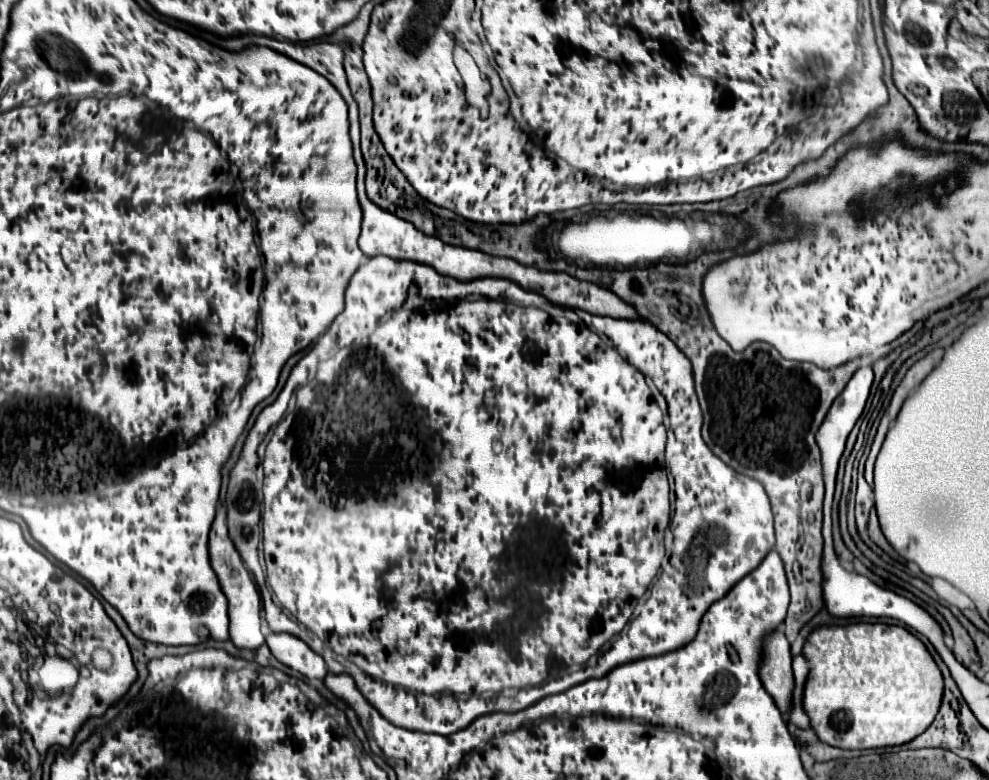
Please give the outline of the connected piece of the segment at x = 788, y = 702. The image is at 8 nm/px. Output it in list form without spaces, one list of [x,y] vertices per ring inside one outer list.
[[[772,632],[764,642],[764,660],[760,668],[760,678],[766,692],[774,698],[778,710],[782,710],[782,718],[788,722],[788,714],[792,710],[792,694],[794,694],[794,678],[792,678],[792,654],[790,644],[784,632]]]

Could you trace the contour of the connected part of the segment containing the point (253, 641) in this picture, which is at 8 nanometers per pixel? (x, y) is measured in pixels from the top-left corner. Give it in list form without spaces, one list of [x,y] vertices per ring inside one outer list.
[[[222,506],[212,522],[210,538],[208,538],[208,554],[210,554],[210,566],[218,576],[220,588],[224,596],[228,598],[228,618],[230,618],[230,640],[236,648],[246,648],[246,650],[256,650],[264,644],[264,634],[260,630],[260,596],[250,580],[250,574],[240,558],[240,554],[234,550],[234,544],[228,536],[226,528],[226,508]]]

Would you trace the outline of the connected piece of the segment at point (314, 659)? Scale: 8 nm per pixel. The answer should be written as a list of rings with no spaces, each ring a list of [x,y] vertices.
[[[268,634],[266,644],[274,654],[274,658],[284,666],[300,672],[306,678],[318,678],[318,680],[326,678],[328,670],[324,660],[314,650],[310,650],[302,640],[290,634]]]

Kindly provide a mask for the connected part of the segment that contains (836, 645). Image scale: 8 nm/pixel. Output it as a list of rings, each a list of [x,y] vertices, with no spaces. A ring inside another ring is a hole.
[[[854,622],[848,626],[820,626],[806,644],[804,656],[810,662],[808,682],[804,686],[804,710],[810,716],[812,730],[830,746],[844,750],[872,750],[900,746],[920,736],[936,718],[944,694],[944,678],[920,638],[902,626]]]

